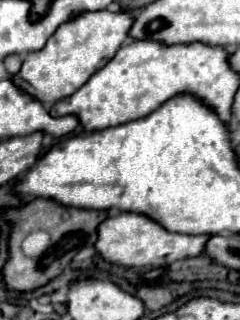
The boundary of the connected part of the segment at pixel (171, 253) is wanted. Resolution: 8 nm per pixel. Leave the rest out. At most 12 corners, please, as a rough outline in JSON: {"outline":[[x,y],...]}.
{"outline":[[142,213],[98,227],[98,253],[162,267],[204,253],[208,235],[166,231]]}

